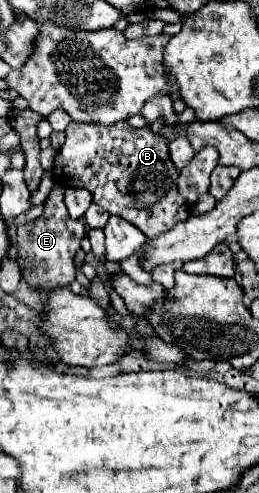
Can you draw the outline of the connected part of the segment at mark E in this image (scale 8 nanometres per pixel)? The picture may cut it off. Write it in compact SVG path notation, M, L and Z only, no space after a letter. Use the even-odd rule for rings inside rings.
M54 185L52 193L44 201L44 215L36 221L24 223L18 227L18 265L22 277L32 285L46 291L64 287L74 281L76 267L74 255L80 249L80 241L86 235L86 223L82 219L72 219L64 205L64 187Z

